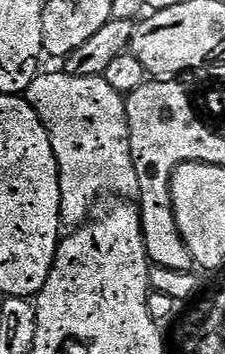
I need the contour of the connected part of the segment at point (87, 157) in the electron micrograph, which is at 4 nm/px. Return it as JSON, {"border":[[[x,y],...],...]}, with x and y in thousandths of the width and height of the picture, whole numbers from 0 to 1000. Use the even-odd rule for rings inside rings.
{"border":[[[187,203],[116,251],[107,274],[178,328],[231,395],[267,497],[276,621],[298,641],[369,636],[404,613],[400,590],[449,548],[578,554],[560,548],[613,537],[613,500],[578,438],[560,291],[467,215]]]}

